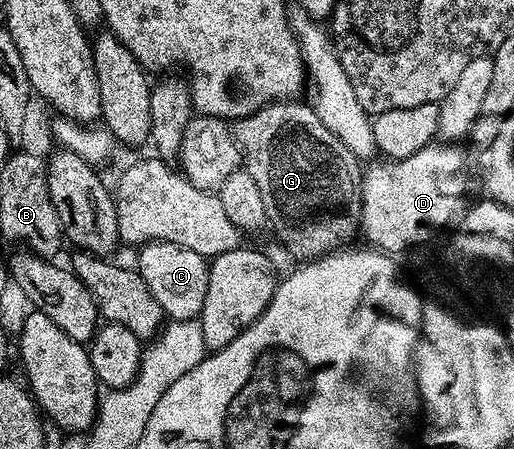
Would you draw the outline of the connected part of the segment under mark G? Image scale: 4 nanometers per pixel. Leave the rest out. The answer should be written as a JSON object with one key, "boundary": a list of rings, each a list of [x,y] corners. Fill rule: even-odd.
{"boundary":[[[302,100],[268,102],[253,114],[237,119],[232,129],[242,149],[244,169],[260,188],[269,229],[274,229],[275,236],[286,245],[292,257],[313,260],[353,243],[350,241],[360,230],[363,167],[358,157],[321,123],[313,105],[306,103],[305,106]]]}

